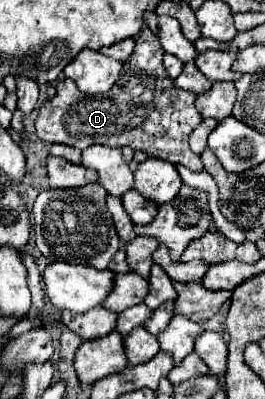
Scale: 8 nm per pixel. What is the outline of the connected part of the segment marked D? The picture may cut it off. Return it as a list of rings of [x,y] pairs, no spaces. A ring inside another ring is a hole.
[[[142,28],[136,38],[132,56],[122,64],[122,76],[104,94],[82,94],[76,84],[62,78],[56,84],[54,98],[46,100],[36,118],[36,134],[44,142],[68,144],[78,150],[86,150],[92,144],[106,144],[112,148],[130,146],[142,150],[150,158],[160,158],[172,166],[186,166],[188,170],[202,172],[202,160],[190,152],[188,136],[202,122],[200,112],[194,108],[196,94],[178,90],[168,82],[174,82],[162,66],[164,50],[158,36],[150,28]]]

